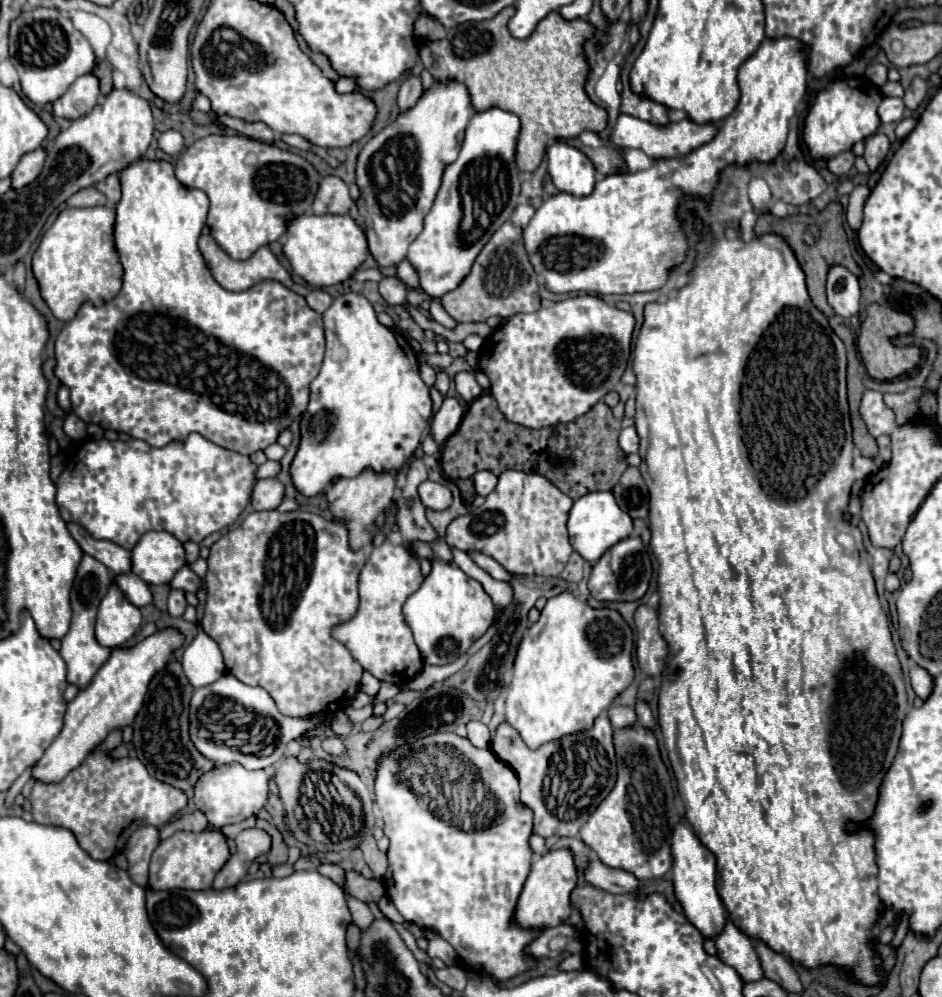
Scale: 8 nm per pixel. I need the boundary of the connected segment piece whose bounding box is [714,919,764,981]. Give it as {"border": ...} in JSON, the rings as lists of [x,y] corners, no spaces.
{"border":[[[726,919],[726,925],[714,937],[714,943],[718,949],[718,957],[726,965],[734,967],[740,973],[742,981],[758,981],[760,977],[764,977],[752,939],[742,933],[730,919]]]}

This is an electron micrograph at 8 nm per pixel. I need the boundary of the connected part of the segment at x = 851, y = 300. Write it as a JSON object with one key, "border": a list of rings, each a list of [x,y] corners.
{"border":[[[834,265],[828,273],[828,303],[836,315],[850,319],[860,311],[860,285],[856,275],[848,269]]]}

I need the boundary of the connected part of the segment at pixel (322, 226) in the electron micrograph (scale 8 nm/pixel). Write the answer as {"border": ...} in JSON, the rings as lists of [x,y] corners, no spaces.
{"border":[[[298,215],[286,223],[286,241],[282,253],[288,257],[290,267],[310,285],[336,285],[346,279],[362,265],[368,253],[366,235],[354,223],[350,215]]]}

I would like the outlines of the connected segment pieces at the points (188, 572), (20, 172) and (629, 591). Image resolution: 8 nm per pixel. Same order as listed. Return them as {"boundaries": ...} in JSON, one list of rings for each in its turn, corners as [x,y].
{"boundaries":[[[[182,567],[174,575],[174,579],[170,581],[170,587],[172,589],[184,589],[184,591],[190,591],[190,593],[198,593],[200,587],[202,587],[202,579],[190,567]]],[[[38,147],[30,153],[24,153],[20,163],[12,171],[12,189],[20,189],[20,187],[32,183],[40,175],[44,159],[46,159],[46,151],[42,147]]],[[[628,537],[610,547],[594,565],[588,581],[590,595],[598,601],[638,601],[644,597],[652,577],[650,557],[638,537]]]]}

